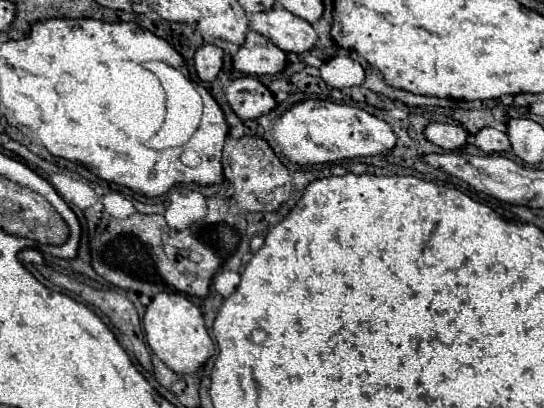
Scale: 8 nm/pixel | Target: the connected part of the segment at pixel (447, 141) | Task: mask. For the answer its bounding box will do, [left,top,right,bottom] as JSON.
[426,122,468,152]

